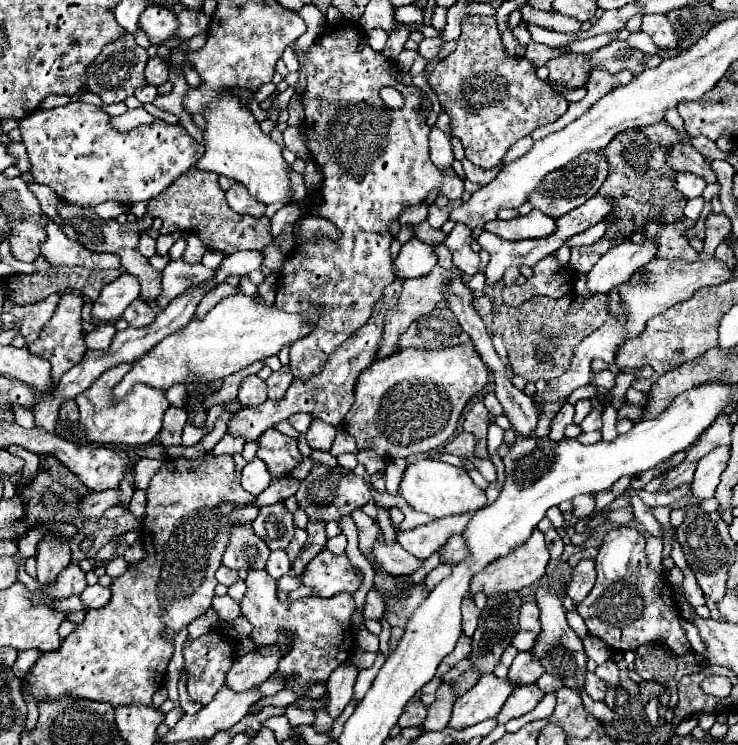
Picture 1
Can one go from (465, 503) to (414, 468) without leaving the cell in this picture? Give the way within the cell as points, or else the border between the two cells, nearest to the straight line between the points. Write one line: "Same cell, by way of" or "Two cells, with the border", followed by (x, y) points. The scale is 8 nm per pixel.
Same cell, by way of (442, 484)

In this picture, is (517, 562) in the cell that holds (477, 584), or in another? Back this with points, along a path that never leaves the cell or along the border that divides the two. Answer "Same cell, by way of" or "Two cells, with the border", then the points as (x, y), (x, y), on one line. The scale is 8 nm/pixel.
Same cell, by way of (497, 573)

